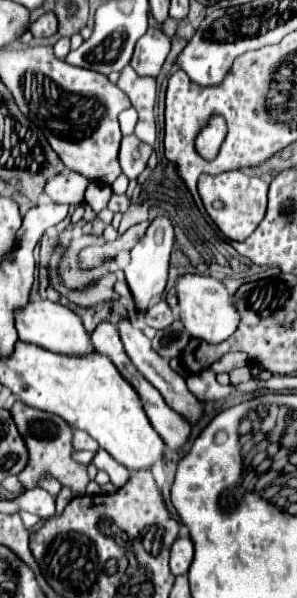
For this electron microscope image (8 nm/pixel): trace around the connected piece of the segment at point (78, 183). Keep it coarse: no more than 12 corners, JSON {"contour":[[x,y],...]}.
{"contour":[[79,173],[57,175],[45,193],[55,203],[77,207],[89,179]]}

